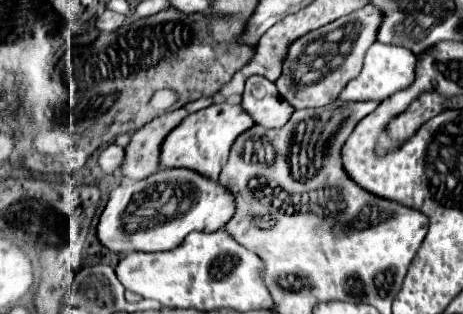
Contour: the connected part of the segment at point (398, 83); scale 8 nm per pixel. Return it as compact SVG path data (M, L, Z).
M378 41L366 51L364 67L360 75L344 87L344 91L340 93L340 99L342 101L370 101L370 99L384 101L390 95L410 87L414 79L414 71L416 71L416 55L412 51L398 45L384 45Z

